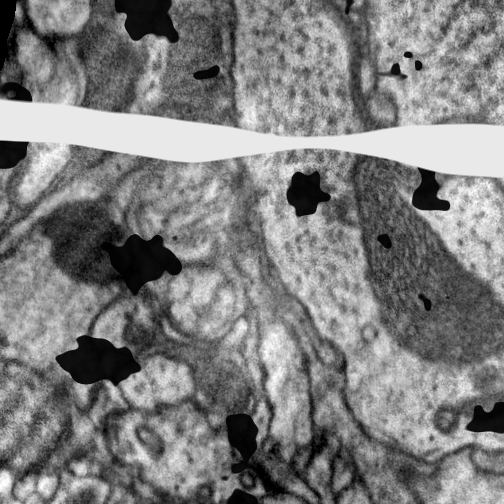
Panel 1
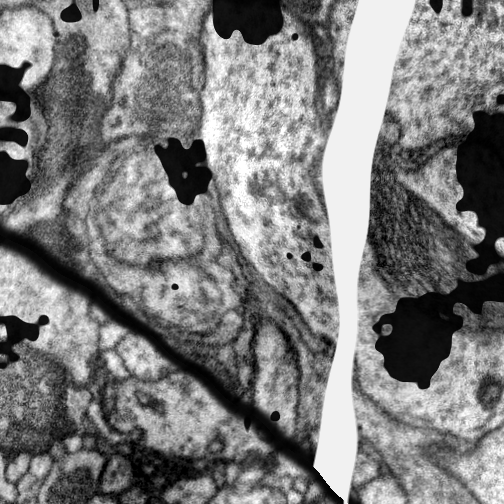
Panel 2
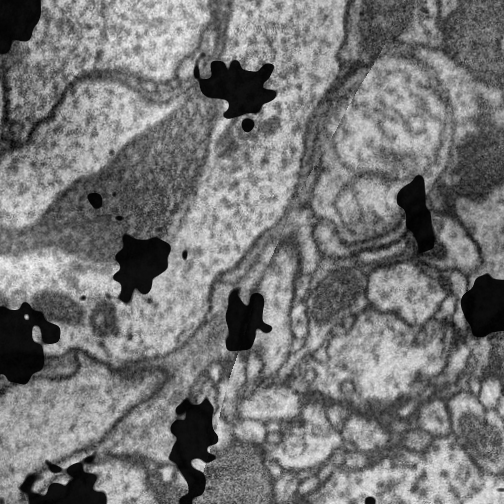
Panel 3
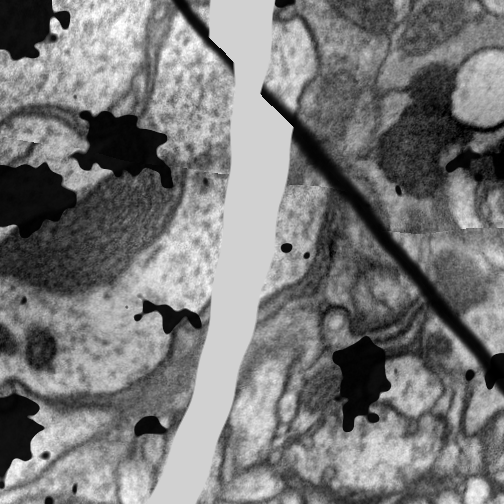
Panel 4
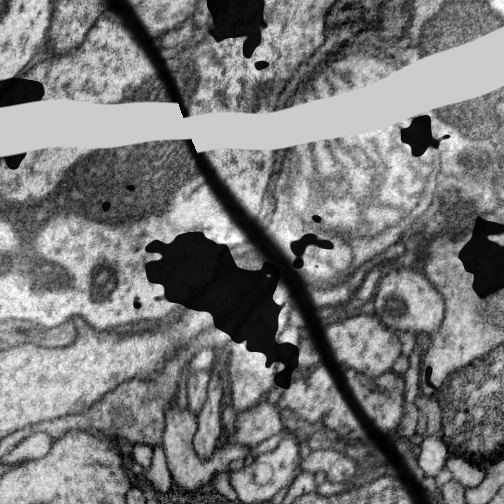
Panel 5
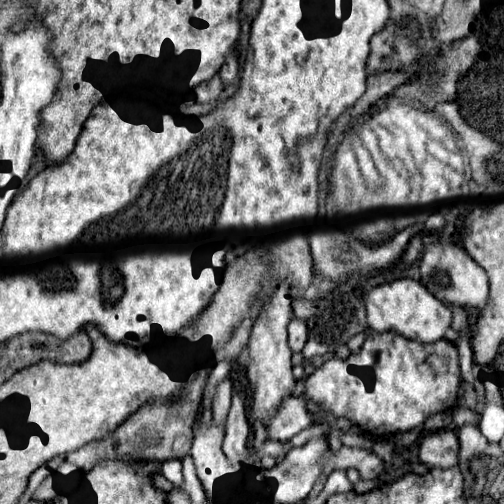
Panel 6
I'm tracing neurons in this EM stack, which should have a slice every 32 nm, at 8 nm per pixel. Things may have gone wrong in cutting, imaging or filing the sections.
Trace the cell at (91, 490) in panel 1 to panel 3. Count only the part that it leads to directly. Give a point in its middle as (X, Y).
(482, 432)

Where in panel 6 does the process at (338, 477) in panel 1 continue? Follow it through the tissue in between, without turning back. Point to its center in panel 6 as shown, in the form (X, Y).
(223, 405)

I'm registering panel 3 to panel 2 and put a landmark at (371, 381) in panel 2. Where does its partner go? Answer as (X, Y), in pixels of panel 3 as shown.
(199, 311)

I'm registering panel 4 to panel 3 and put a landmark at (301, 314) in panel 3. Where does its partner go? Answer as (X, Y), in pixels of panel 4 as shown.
(293, 398)

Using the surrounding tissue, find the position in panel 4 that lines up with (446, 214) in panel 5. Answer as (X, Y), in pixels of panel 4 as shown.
(444, 284)

